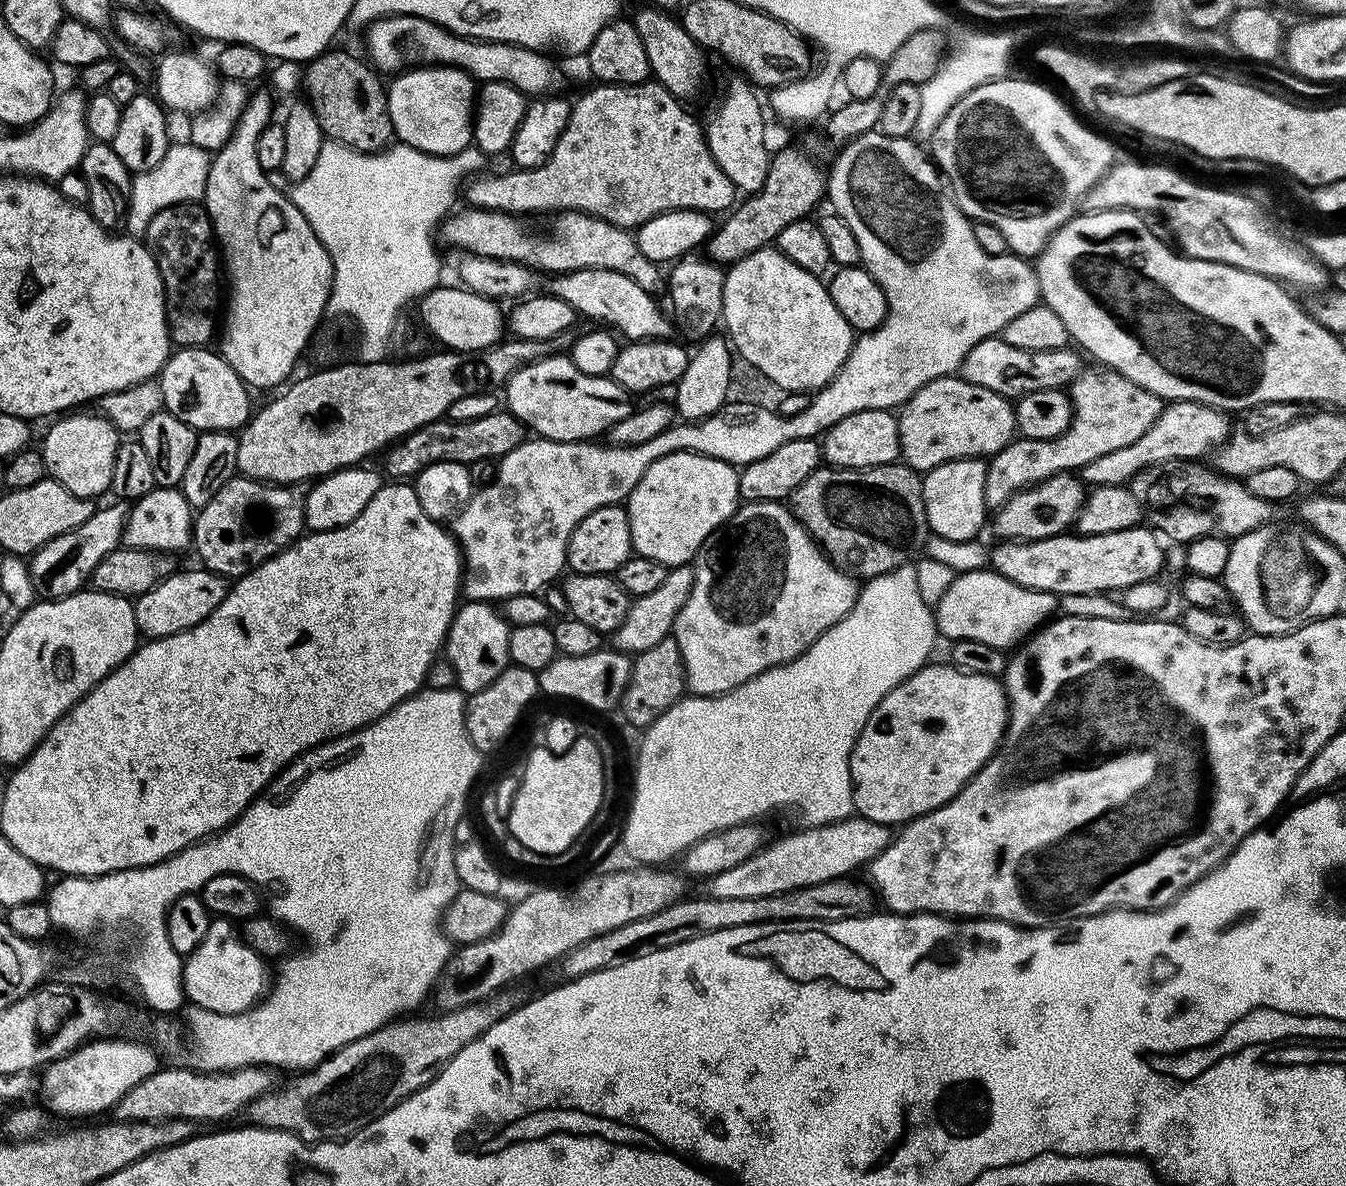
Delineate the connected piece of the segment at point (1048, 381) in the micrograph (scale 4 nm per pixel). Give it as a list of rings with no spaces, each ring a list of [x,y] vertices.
[[[995,335],[978,342],[978,346],[973,346],[970,354],[962,358],[958,375],[966,382],[974,382],[974,386],[986,386],[986,390],[994,390],[994,394],[1019,398],[1034,390],[1067,389],[1082,371],[1079,355],[1081,353],[1072,346],[1033,352],[1018,350],[1018,346],[1010,346],[1010,342]]]

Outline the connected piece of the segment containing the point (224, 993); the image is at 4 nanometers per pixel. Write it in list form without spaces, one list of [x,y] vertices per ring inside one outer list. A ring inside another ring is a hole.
[[[216,918],[208,925],[206,938],[202,938],[200,945],[183,961],[184,995],[197,1008],[205,1008],[207,1012],[217,1012],[223,1016],[233,1016],[239,1012],[247,1012],[265,995],[266,980],[264,984],[265,957],[261,956],[244,943],[231,923],[223,918]]]

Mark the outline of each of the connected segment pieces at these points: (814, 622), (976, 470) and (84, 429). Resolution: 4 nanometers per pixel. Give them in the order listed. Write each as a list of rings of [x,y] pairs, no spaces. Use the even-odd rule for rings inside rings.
[[[771,500],[770,502],[744,502],[736,509],[736,513],[732,515],[721,528],[716,529],[706,538],[704,547],[696,553],[694,557],[694,586],[690,590],[690,598],[686,598],[686,606],[682,606],[682,610],[678,610],[678,618],[674,629],[674,639],[678,642],[678,650],[682,654],[682,662],[684,663],[684,682],[687,691],[693,696],[722,696],[725,692],[734,690],[738,686],[742,686],[746,682],[750,682],[750,678],[754,678],[758,674],[762,674],[766,670],[776,668],[779,664],[788,664],[794,658],[798,658],[806,649],[814,643],[819,636],[826,634],[826,630],[830,630],[830,626],[834,626],[846,614],[850,614],[850,610],[854,606],[858,595],[858,580],[855,575],[849,574],[845,569],[836,567],[823,552],[820,551],[820,545],[812,539],[812,535],[796,521],[796,515],[793,514],[791,507],[785,506],[783,503]]]
[[[983,459],[974,460],[951,460],[937,468],[931,468],[929,472],[923,473],[924,482],[924,509],[926,510],[926,518],[928,519],[929,529],[935,535],[944,539],[953,540],[961,543],[963,540],[975,540],[981,535],[980,527],[985,527],[986,516],[989,511],[986,506],[986,470],[987,463]]]
[[[84,410],[61,415],[49,424],[52,425],[44,436],[44,444],[39,445],[40,453],[44,455],[45,473],[66,486],[70,494],[83,500],[92,500],[103,492],[107,493],[112,487],[114,458],[122,443],[121,433],[117,432],[105,416],[87,416]],[[76,414],[77,416],[72,416]]]

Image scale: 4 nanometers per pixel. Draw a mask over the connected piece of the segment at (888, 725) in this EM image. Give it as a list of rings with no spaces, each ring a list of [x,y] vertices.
[[[948,662],[925,664],[913,676],[906,678],[898,686],[894,686],[894,690],[890,690],[890,694],[886,694],[886,698],[882,698],[882,702],[878,702],[878,706],[874,706],[870,718],[866,718],[866,726],[860,731],[854,742],[854,750],[850,754],[850,778],[852,779],[852,807],[855,815],[885,826],[893,826],[892,824],[903,826],[910,820],[916,820],[919,816],[925,816],[927,812],[941,808],[946,802],[950,802],[950,798],[958,795],[962,786],[966,786],[966,782],[970,782],[970,778],[974,778],[974,774],[978,774],[980,767],[995,754],[1007,728],[1008,693],[1005,692],[1003,683],[997,677],[964,672]]]

